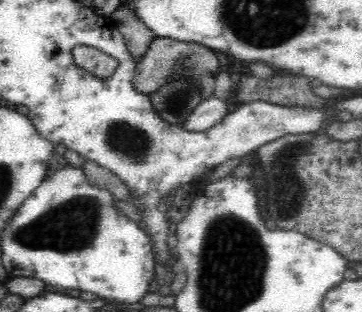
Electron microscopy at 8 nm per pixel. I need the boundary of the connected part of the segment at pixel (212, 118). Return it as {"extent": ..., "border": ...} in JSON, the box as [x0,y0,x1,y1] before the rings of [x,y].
{"extent":[181,95,229,131],"border":[[[215,95],[209,99],[202,100],[195,110],[181,124],[186,131],[206,131],[214,127],[216,123],[229,112],[227,99],[220,99]]]}

